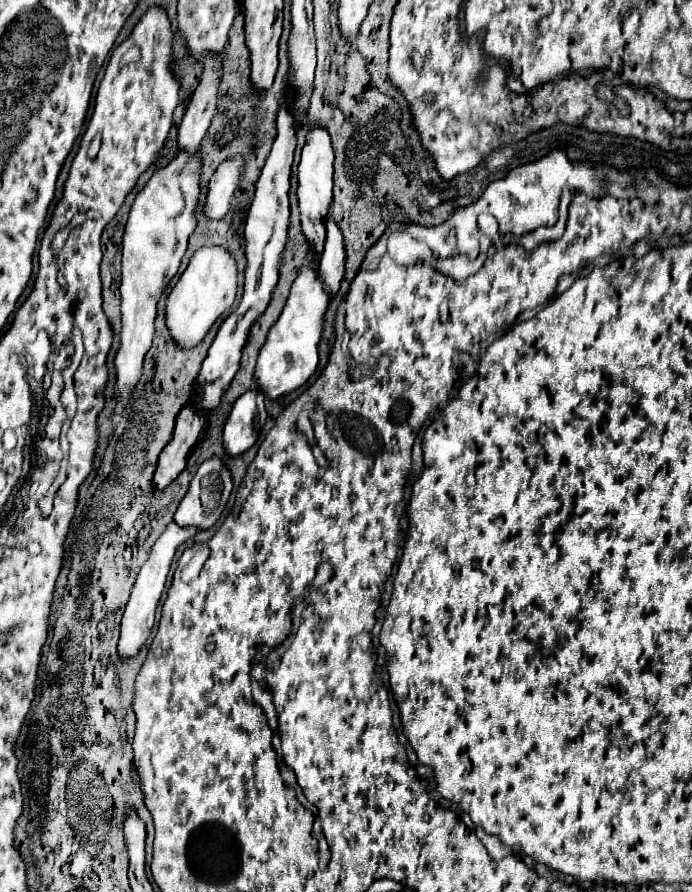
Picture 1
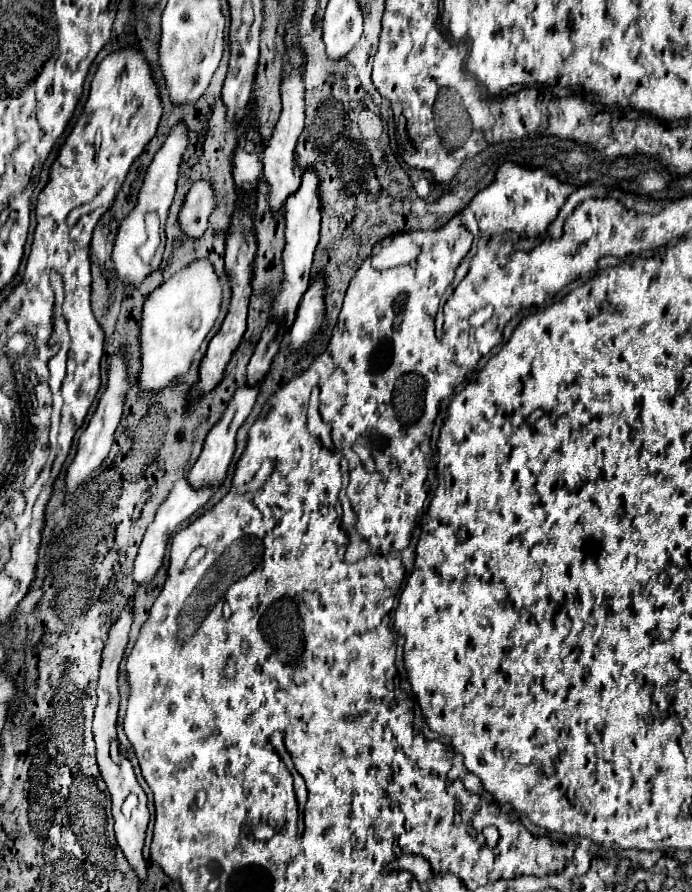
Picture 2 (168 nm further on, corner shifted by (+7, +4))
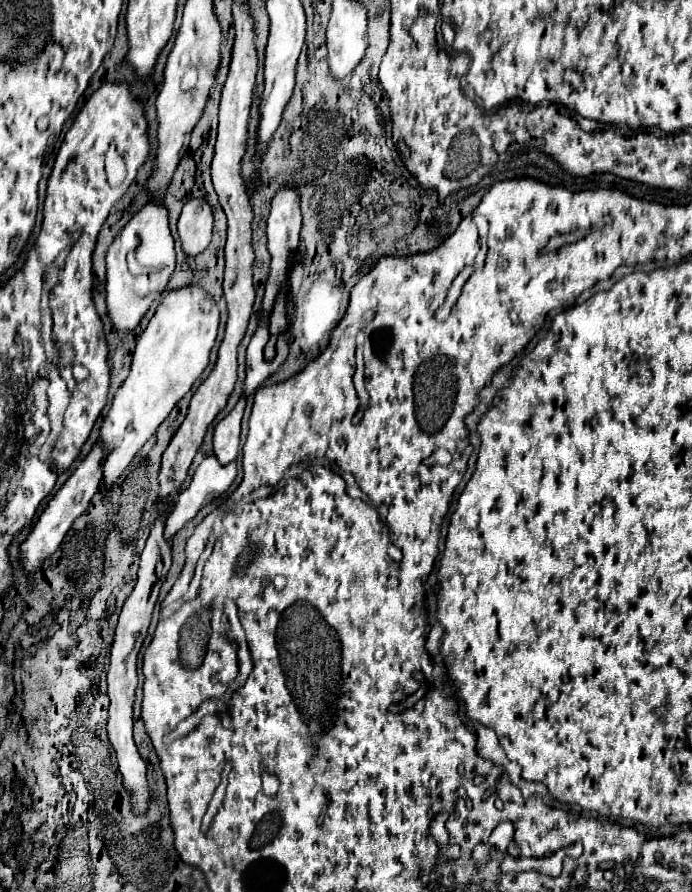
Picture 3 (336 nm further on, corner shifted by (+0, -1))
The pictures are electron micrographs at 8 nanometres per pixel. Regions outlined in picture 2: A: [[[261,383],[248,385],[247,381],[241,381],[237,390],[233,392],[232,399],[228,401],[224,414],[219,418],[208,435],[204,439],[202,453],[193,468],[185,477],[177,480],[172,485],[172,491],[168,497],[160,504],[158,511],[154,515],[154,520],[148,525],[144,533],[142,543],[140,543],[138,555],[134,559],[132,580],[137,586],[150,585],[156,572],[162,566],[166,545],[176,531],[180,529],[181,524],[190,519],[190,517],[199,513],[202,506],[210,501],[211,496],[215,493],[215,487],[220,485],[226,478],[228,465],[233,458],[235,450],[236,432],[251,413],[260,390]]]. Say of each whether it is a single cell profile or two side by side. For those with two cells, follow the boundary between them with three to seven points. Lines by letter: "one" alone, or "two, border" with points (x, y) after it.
A: two, border (186, 475), (187, 480), (195, 487), (204, 484), (211, 484), (214, 487)

